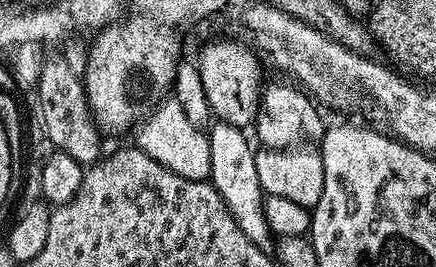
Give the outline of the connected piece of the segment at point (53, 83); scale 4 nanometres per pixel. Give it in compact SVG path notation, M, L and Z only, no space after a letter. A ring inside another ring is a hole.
M62 58L44 59L43 69L39 75L37 93L39 92L39 110L37 116L43 120L45 134L52 149L69 154L69 158L77 158L77 162L84 166L90 166L100 159L99 156L99 139L101 133L95 119L91 117L91 107L87 101L87 91L83 88L83 81L73 70L69 70L69 62Z

